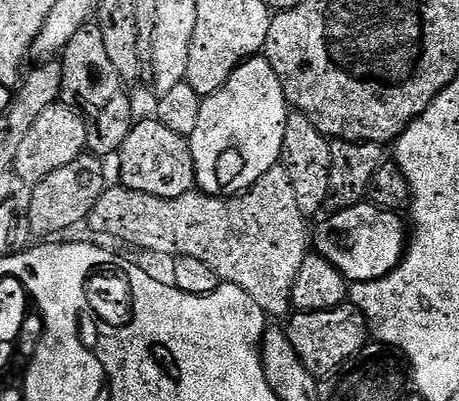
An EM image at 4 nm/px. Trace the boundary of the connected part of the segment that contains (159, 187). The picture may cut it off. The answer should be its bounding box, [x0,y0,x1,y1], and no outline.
[118,116,196,198]

